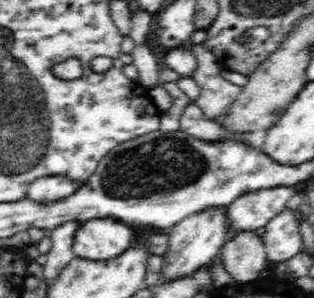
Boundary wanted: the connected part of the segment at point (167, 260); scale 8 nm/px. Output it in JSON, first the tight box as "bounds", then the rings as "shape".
{"bounds":[162,207,230,282],"shape":[[[212,207],[187,216],[171,227],[167,231],[169,235],[168,249],[162,256],[162,259],[164,259],[164,266],[162,266],[164,280],[162,282],[191,275],[199,268],[208,266],[212,260],[218,257],[222,246],[227,242],[226,236],[230,233],[228,227],[226,227],[228,219],[227,207]]]}

